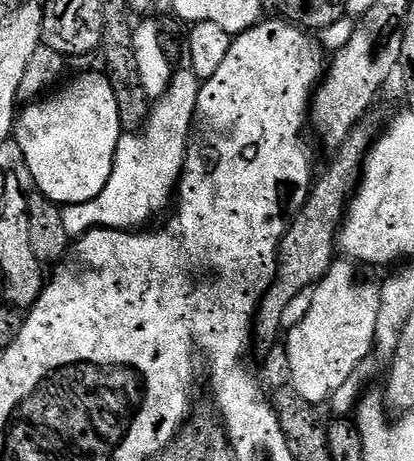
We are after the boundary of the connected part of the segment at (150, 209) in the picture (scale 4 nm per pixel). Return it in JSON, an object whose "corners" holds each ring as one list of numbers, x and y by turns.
{"corners":[[189,68,173,71,166,93,151,105,144,129,141,132,123,133,116,144,112,176,108,176,108,184,104,184,104,192,100,192,100,196,87,202,61,207,64,229,70,240,77,240,90,230,134,230,145,227,147,225,145,222,153,214,160,213,169,204,170,197,172,199,175,197,176,187,186,163,186,150,192,141,194,113,201,91,202,82]]}

